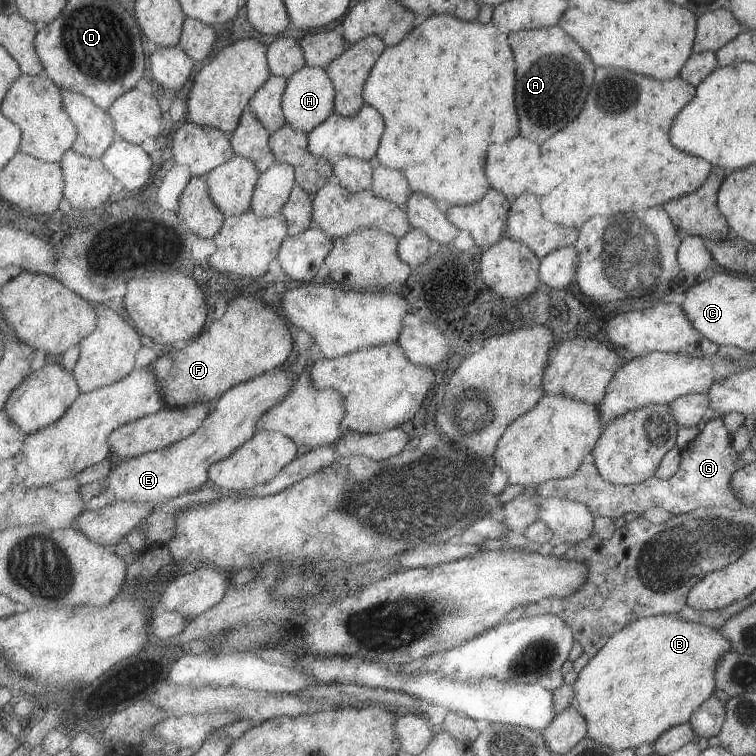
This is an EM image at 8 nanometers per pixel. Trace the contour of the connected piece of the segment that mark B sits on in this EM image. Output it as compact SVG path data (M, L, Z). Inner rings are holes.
M671 613L638 618L611 634L577 673L569 707L585 720L585 737L611 750L635 749L645 742L653 743L672 726L687 723L693 711L714 694L715 666L727 650L731 651L731 644L715 627L685 622Z

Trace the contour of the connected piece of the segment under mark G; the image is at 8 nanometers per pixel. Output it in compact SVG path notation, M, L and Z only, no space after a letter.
M715 413L713 418L705 423L703 430L695 431L689 444L687 444L687 448L680 452L678 468L668 480L649 477L647 480L634 485L614 485L599 476L594 463L589 458L579 464L579 468L575 470L575 474L567 478L553 479L539 483L535 488L535 492L541 497L563 498L579 502L579 504L587 506L589 512L591 512L591 516L607 516L611 521L614 521L619 516L622 517L627 512L641 515L645 510L654 506L660 506L671 515L685 514L698 508L707 507L725 507L731 510L737 510L737 508L743 508L744 504L741 504L741 500L733 496L733 492L729 488L729 478L742 465L735 458L735 451L731 446L731 442L730 434L726 431L725 425L723 424L723 415Z

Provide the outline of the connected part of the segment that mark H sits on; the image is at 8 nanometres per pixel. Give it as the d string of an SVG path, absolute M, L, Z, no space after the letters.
M307 66L293 74L291 78L288 78L287 90L282 100L288 124L305 134L313 132L317 126L321 126L334 113L337 93L334 80L328 70L323 67Z

